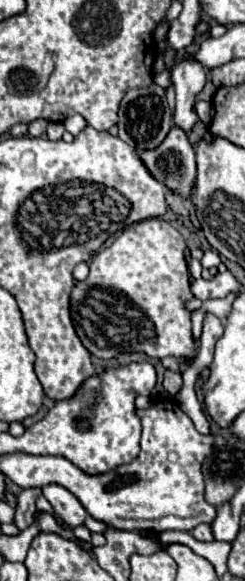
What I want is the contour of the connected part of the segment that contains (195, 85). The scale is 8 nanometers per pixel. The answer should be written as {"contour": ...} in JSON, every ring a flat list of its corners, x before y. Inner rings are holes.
{"contour":[[184,53,176,65,172,67,172,85,176,91,176,111,174,111,174,123,184,129,186,133,196,123,196,113,192,111,192,103,196,93,206,83,206,71,202,65,194,59,192,53]]}

